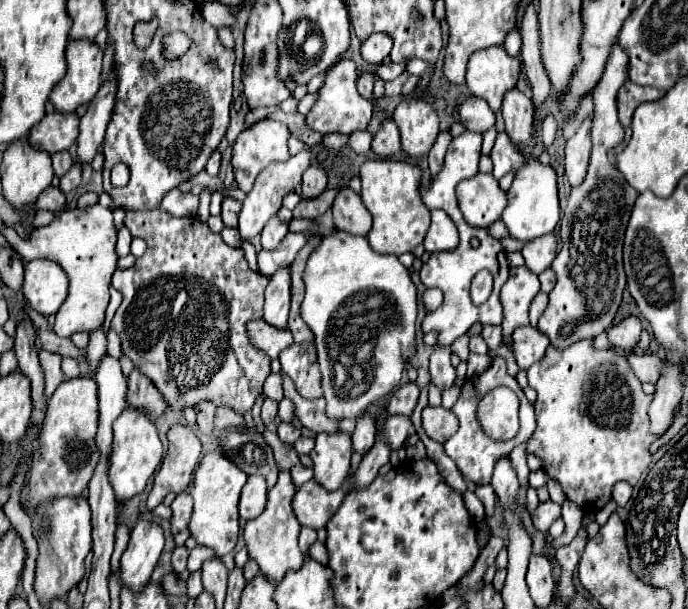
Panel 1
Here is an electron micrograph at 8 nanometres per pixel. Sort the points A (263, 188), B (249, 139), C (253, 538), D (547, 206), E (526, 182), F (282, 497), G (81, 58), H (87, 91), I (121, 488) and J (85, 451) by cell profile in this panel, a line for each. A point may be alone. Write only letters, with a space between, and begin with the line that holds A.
A
B
C F
D E
G H
I
J

